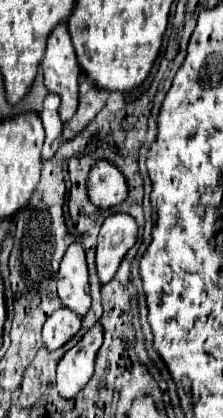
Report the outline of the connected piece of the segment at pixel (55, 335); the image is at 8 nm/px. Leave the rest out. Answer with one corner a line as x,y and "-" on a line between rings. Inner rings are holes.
61,307
43,325
43,345
55,351
63,347
79,331
79,327
81,327
81,315
77,315
67,307

